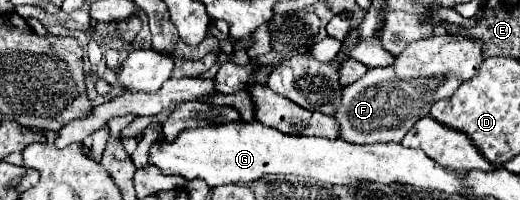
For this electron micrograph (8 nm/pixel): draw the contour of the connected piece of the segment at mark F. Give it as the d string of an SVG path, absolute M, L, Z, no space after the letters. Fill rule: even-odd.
M449 33L409 43L393 67L369 69L361 79L343 87L341 105L333 115L339 125L337 137L357 145L381 141L401 143L413 123L429 115L435 101L451 97L463 81L477 73L483 61L481 49L483 45L479 41Z

